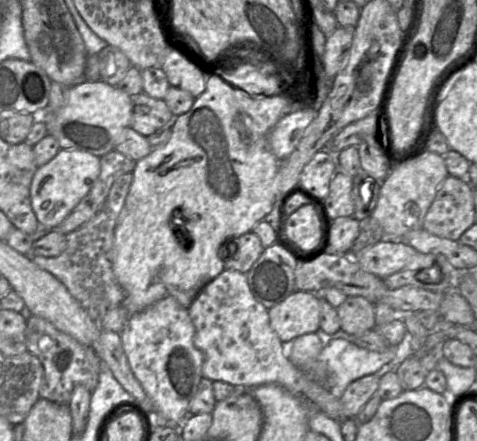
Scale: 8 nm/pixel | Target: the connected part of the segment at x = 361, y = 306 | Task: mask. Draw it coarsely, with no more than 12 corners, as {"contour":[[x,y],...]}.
{"contour":[[347,297],[337,309],[341,334],[376,327],[375,304]]}

